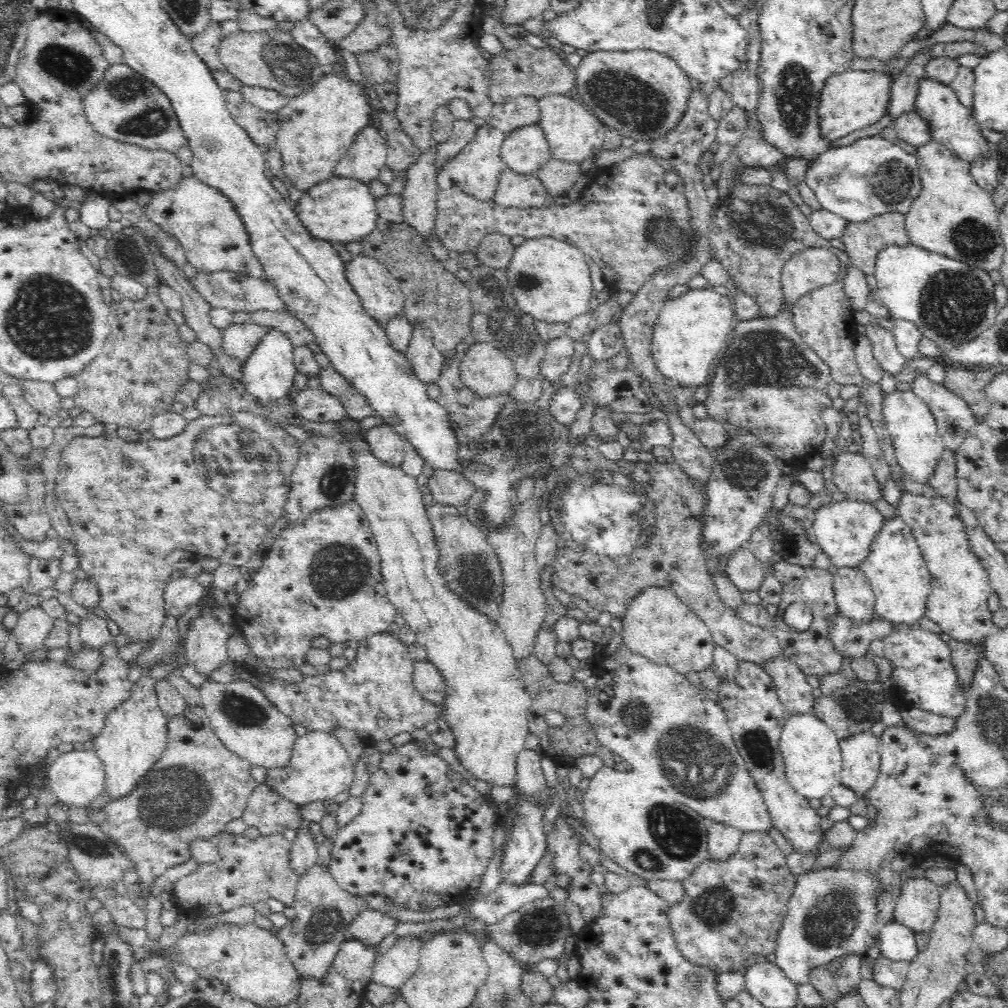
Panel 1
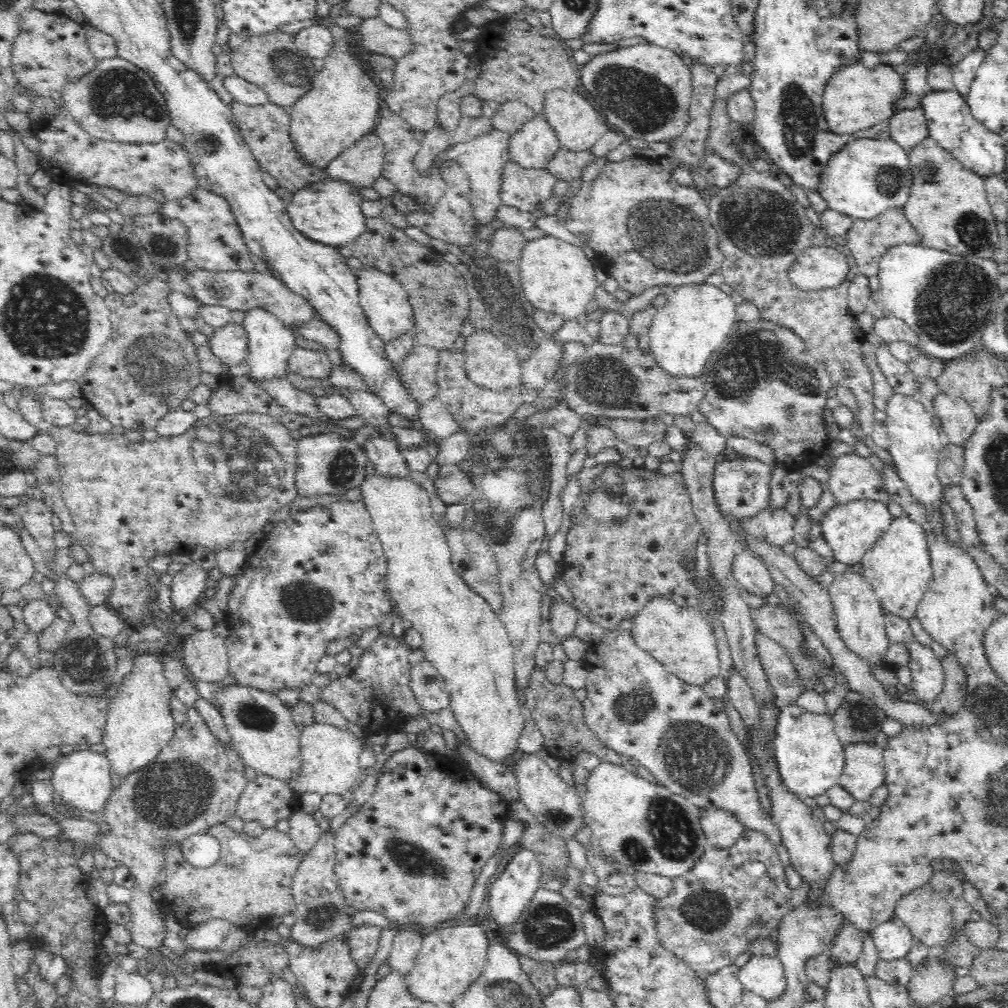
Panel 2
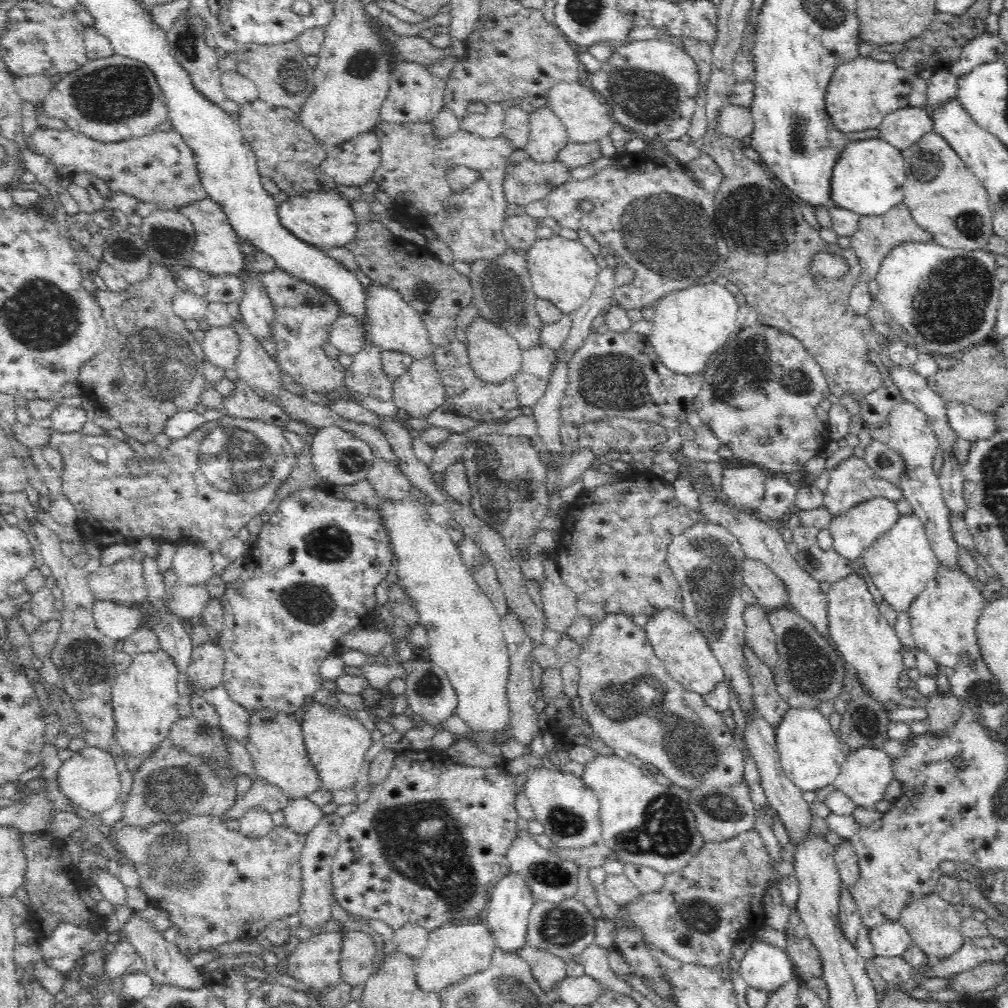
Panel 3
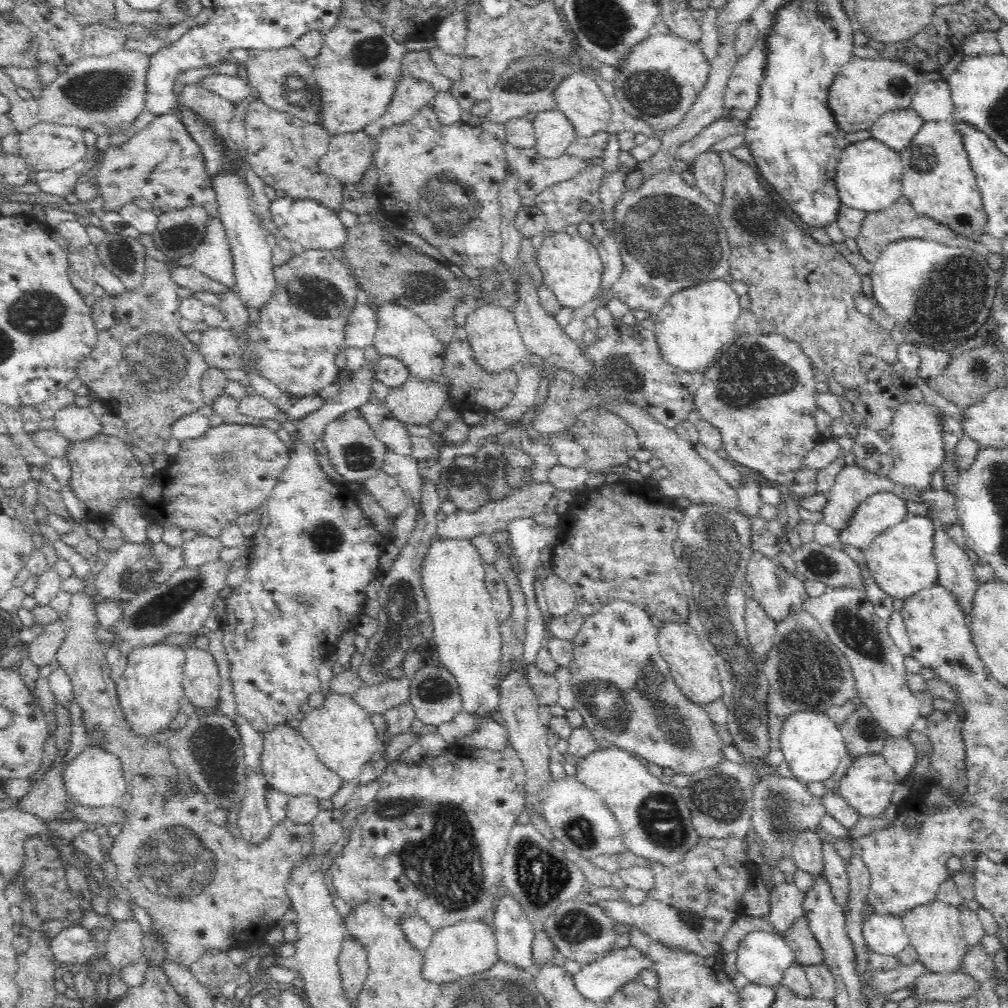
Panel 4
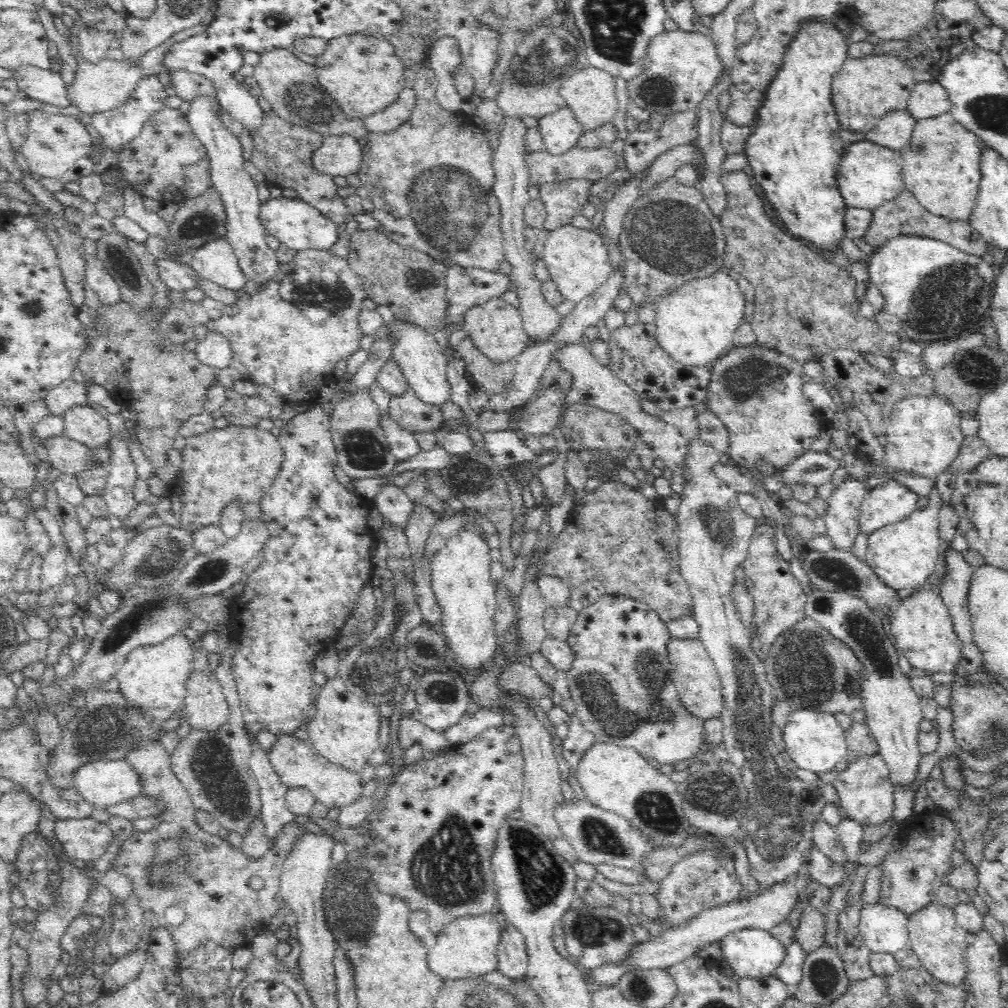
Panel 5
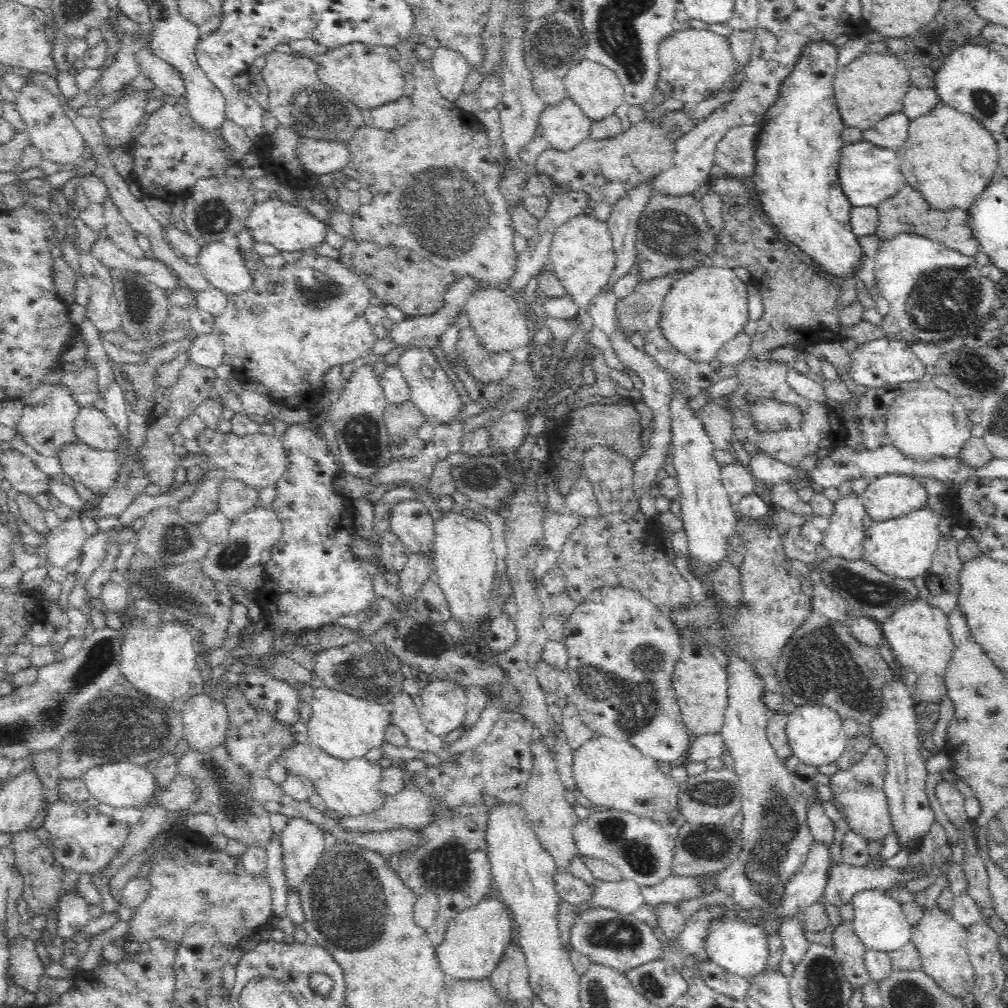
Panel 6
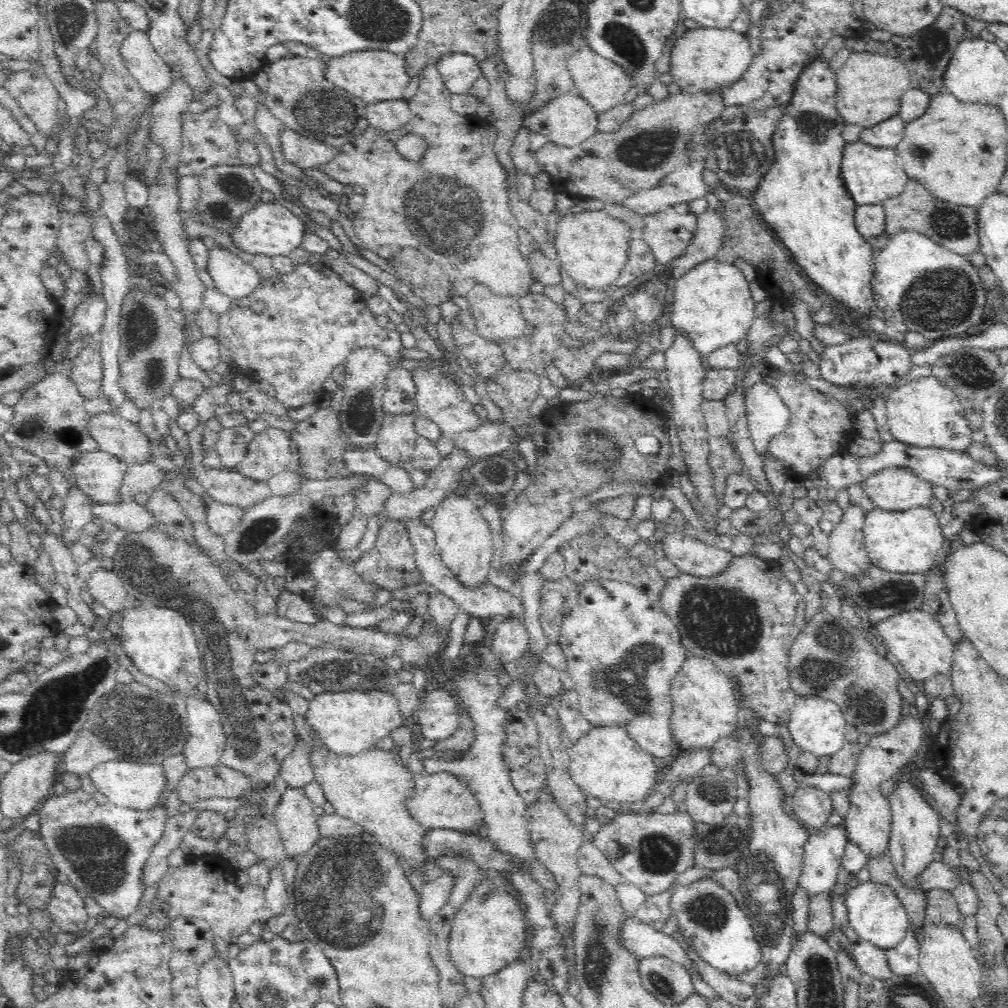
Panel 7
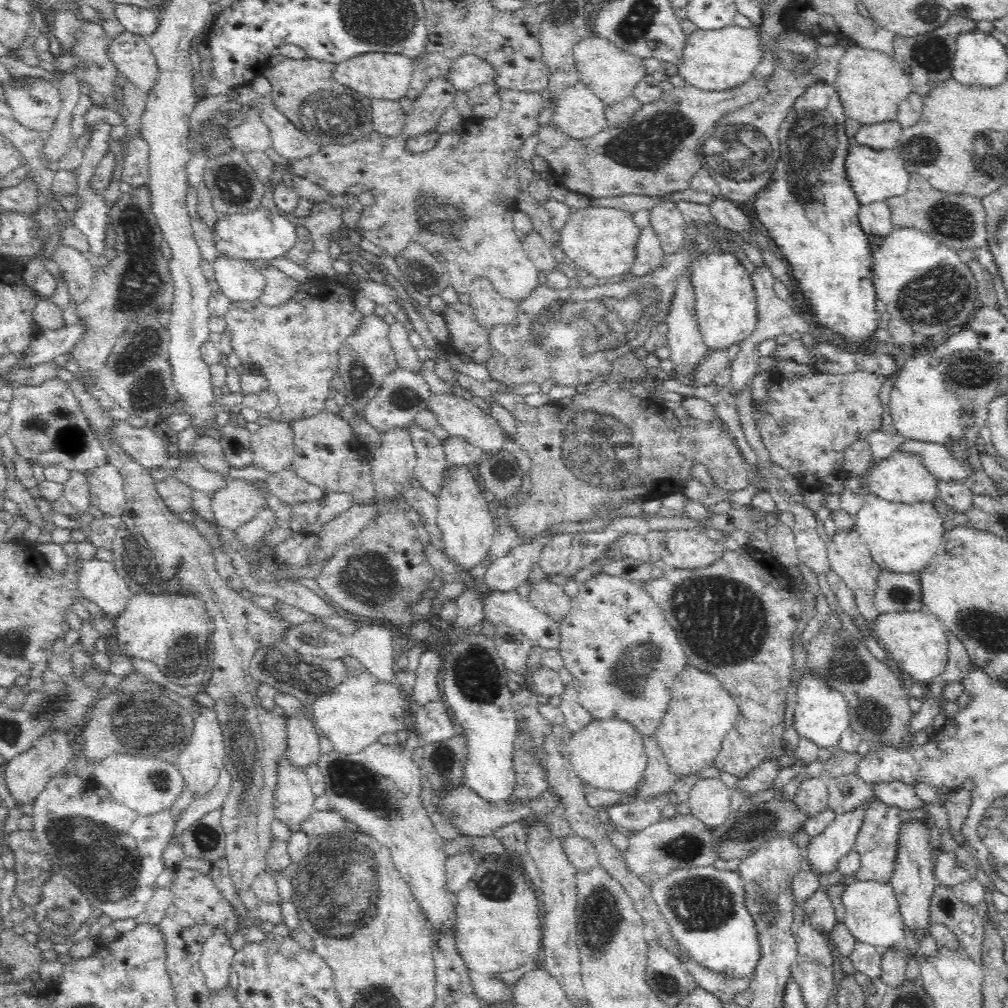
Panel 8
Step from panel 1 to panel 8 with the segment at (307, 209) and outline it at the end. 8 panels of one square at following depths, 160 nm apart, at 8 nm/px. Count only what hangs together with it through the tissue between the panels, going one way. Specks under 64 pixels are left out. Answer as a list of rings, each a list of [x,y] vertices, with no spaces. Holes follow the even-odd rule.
[[[254,210],[249,213],[234,213],[219,216],[214,224],[213,239],[220,257],[272,262],[285,256],[295,243],[295,226],[277,212]]]

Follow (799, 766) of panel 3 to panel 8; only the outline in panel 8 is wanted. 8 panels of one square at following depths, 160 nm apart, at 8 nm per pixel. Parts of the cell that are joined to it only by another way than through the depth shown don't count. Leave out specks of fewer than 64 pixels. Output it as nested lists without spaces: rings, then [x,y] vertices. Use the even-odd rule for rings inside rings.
[[[806,670],[798,684],[795,700],[794,729],[800,736],[806,736],[819,748],[838,747],[841,735],[851,726],[851,712],[846,697],[834,689],[825,678],[813,670]]]

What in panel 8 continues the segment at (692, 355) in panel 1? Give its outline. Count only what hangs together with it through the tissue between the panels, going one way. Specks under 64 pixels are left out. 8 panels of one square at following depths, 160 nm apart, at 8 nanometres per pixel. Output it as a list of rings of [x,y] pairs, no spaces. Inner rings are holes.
[[[728,253],[700,256],[691,267],[696,291],[696,318],[710,350],[727,349],[748,338],[758,324],[758,303],[752,277],[741,261]]]

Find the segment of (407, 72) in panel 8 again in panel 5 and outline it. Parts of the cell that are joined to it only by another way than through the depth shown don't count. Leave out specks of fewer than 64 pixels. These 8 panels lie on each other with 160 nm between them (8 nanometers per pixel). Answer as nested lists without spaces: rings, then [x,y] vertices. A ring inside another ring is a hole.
[[[360,34],[330,40],[324,52],[315,57],[315,65],[318,82],[324,88],[325,93],[330,94],[350,118],[363,120],[368,115],[380,113],[386,105],[398,99],[400,92],[405,88],[405,66],[396,56],[393,44],[385,38],[371,38],[371,36]]]

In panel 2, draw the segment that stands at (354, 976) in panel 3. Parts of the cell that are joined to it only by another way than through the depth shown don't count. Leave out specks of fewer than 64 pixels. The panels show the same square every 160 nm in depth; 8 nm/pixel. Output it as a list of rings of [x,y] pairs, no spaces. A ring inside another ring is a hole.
[[[375,925],[351,927],[344,937],[350,949],[350,958],[359,971],[365,969],[378,950],[381,928]]]

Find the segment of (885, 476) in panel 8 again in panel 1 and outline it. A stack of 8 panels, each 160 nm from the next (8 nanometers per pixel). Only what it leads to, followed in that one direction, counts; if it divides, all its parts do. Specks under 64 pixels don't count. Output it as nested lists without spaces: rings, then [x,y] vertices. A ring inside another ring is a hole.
[[[850,499],[822,505],[814,514],[816,542],[820,550],[827,554],[831,564],[838,569],[858,567],[870,554],[874,538],[884,528],[886,522],[886,518],[871,503]]]

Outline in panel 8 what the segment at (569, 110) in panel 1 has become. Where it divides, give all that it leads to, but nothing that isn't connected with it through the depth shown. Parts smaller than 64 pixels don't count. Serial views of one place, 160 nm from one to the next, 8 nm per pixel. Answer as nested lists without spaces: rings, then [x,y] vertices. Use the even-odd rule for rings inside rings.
[[[591,34],[583,38],[573,51],[580,81],[590,87],[606,106],[613,105],[632,95],[634,88],[648,74],[642,57],[624,51],[604,36]]]

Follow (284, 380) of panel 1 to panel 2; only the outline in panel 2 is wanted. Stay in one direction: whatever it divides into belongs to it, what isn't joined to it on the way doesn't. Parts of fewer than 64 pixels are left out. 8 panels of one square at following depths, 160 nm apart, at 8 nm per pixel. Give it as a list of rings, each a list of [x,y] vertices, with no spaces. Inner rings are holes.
[[[252,307],[245,310],[242,325],[249,342],[245,362],[250,365],[250,375],[258,379],[284,377],[288,374],[287,360],[294,350],[295,336],[278,319],[274,313],[262,307]]]

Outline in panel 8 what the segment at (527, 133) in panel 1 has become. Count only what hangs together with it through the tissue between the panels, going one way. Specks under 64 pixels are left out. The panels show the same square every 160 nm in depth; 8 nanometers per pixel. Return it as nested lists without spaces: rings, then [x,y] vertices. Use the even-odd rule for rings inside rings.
[[[578,81],[556,96],[552,120],[570,138],[591,138],[609,127],[606,108],[590,87]]]

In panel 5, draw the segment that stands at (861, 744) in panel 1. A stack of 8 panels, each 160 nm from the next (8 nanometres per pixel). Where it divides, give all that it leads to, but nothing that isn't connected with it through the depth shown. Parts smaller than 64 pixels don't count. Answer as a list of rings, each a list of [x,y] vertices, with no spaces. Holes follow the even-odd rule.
[[[879,753],[850,759],[846,770],[839,772],[831,782],[840,797],[841,808],[846,811],[847,818],[863,827],[878,826],[890,820],[895,807],[895,788],[887,780],[887,766]]]

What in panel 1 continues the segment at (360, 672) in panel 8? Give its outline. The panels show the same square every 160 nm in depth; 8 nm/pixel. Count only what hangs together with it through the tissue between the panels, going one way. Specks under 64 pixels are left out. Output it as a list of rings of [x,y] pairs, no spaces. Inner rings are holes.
[[[314,730],[314,732],[308,731],[304,736],[297,736],[290,764],[284,768],[268,769],[264,781],[284,798],[305,805],[316,800],[326,803],[342,799],[352,786],[352,780],[354,780],[354,764],[334,732]]]

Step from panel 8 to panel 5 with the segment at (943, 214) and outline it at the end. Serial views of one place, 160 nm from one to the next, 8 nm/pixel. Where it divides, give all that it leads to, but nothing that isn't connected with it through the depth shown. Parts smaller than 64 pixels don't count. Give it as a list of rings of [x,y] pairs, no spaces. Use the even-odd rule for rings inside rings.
[[[908,190],[902,192],[892,200],[886,200],[884,204],[873,208],[873,218],[868,232],[863,239],[874,249],[882,247],[883,244],[892,237],[900,235],[918,235],[921,237],[930,237],[934,240],[941,240],[946,244],[951,244],[954,248],[966,254],[982,256],[988,251],[988,243],[981,238],[971,227],[969,221],[960,219],[950,219],[945,216],[938,216],[926,210],[914,194]]]

